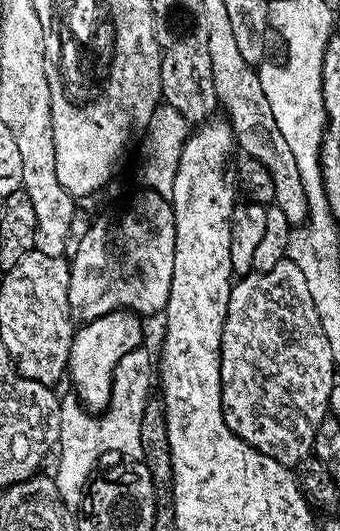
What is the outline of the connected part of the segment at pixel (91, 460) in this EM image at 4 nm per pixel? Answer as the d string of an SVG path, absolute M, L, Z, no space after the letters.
M145 348L135 349L129 352L127 355L123 356L122 359L119 360L118 364L115 365L114 370L114 378L113 383L111 384L111 396L109 406L106 407L105 410L102 410L101 413L98 413L94 416L90 413L89 410L82 408L80 405L77 406L69 406L69 404L62 405L61 407L61 436L59 439L59 451L61 450L61 463L57 466L57 474L55 473L55 481L57 487L59 488L59 496L63 500L63 504L65 505L70 512L76 512L81 509L81 495L84 494L86 485L91 477L91 475L98 469L97 461L100 460L104 454L121 454L117 456L124 456L129 460L141 460L143 459L143 444L141 443L141 421L143 420L143 408L145 405L151 400L151 394L149 394L149 381L154 381L155 378L155 362L149 359L149 354Z

